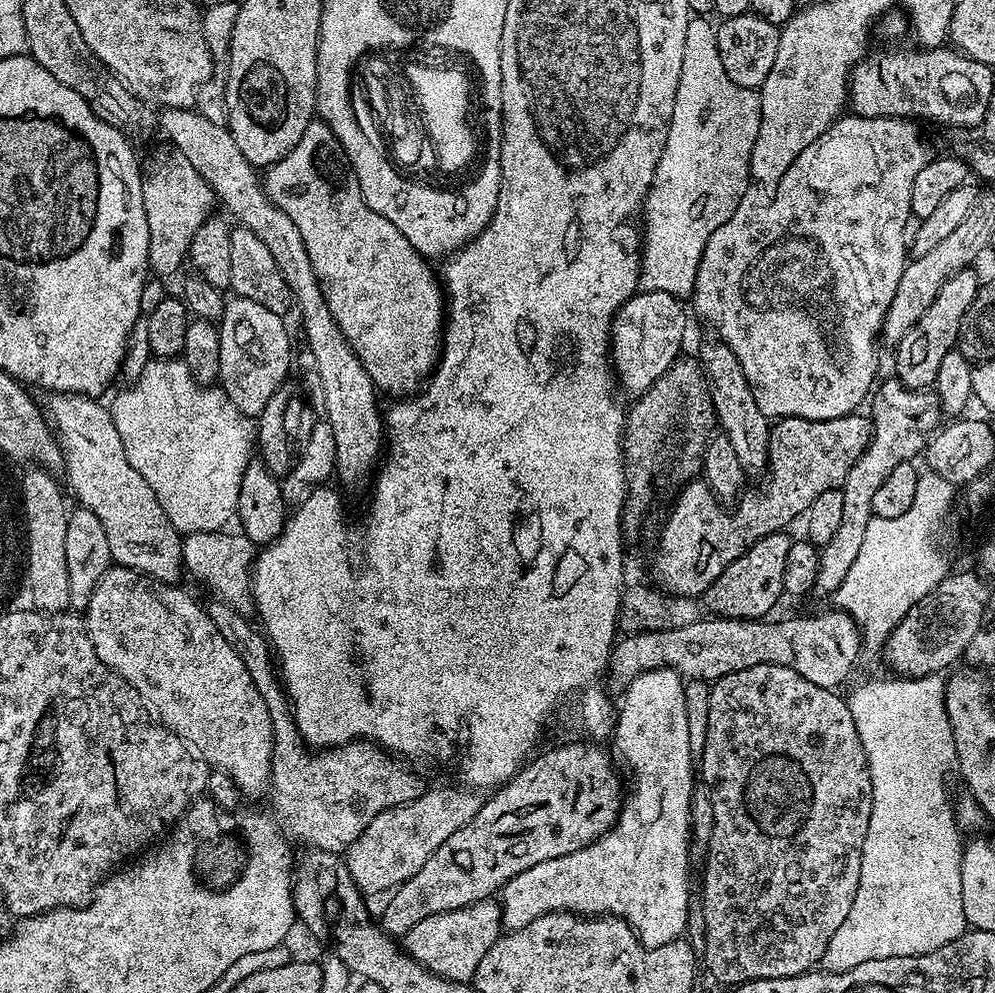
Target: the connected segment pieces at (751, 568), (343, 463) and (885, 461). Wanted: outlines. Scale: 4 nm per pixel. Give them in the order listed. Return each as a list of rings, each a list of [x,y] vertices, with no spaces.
[[[781,530],[766,534],[758,542],[749,546],[748,552],[742,554],[718,578],[712,587],[704,593],[702,600],[705,605],[713,608],[713,613],[724,618],[742,620],[758,620],[769,615],[768,611],[785,595],[784,578],[786,576],[786,554],[793,542],[791,535]]]
[[[165,108],[159,113],[158,128],[168,135],[167,143],[186,154],[190,166],[206,178],[217,201],[228,207],[227,215],[237,225],[254,230],[270,254],[274,254],[274,262],[278,262],[278,270],[282,270],[282,278],[286,278],[286,286],[292,292],[295,311],[300,311],[302,335],[308,339],[307,351],[312,354],[322,378],[326,419],[333,428],[336,443],[335,475],[338,480],[340,476],[344,484],[360,484],[368,475],[369,479],[386,444],[386,420],[376,401],[378,389],[370,374],[366,374],[360,357],[354,354],[350,342],[346,342],[342,330],[338,330],[338,322],[334,322],[330,306],[326,306],[326,298],[318,286],[314,266],[310,266],[310,254],[306,254],[298,226],[294,226],[294,222],[290,222],[284,211],[274,206],[265,194],[257,169],[242,154],[242,150],[238,150],[238,142],[234,142],[227,127],[206,122],[206,118],[192,108]]]
[[[889,378],[884,382],[882,380],[877,385],[871,395],[869,406],[872,422],[871,442],[841,484],[843,494],[841,525],[838,526],[834,538],[821,547],[819,572],[813,588],[815,595],[828,597],[835,595],[838,586],[842,584],[850,567],[858,558],[859,549],[866,538],[866,529],[873,517],[875,491],[882,486],[895,467],[917,459],[916,456],[925,451],[931,436],[942,424],[940,399],[935,391],[907,388],[895,378]]]

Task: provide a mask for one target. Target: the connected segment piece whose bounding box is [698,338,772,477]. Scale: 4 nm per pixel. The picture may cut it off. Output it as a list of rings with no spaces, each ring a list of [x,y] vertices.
[[[719,338],[711,339],[701,346],[698,359],[708,380],[716,424],[723,436],[730,438],[730,446],[734,446],[734,454],[738,454],[738,462],[742,462],[742,470],[749,477],[759,477],[768,466],[768,443],[772,433],[770,418],[758,410],[758,402],[754,402],[754,390],[750,382],[746,382],[746,374],[742,374],[742,362],[734,358],[734,350],[730,350],[730,346],[726,346]]]

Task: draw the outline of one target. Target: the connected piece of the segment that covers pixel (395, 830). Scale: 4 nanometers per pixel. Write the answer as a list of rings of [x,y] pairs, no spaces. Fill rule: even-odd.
[[[438,788],[423,791],[418,799],[384,810],[366,826],[366,830],[346,849],[346,863],[361,892],[391,893],[418,874],[430,855],[442,846],[454,830],[466,826],[480,809],[481,797],[475,791],[461,788]]]

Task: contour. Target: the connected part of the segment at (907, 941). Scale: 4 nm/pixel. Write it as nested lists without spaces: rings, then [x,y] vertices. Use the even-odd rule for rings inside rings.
[[[889,675],[889,680],[864,680],[852,696],[847,697],[848,709],[854,718],[854,726],[858,730],[858,738],[862,738],[862,750],[866,750],[870,782],[872,783],[872,809],[870,810],[870,826],[866,830],[866,842],[862,846],[862,874],[858,878],[858,894],[854,894],[854,906],[850,906],[850,914],[846,914],[846,922],[838,926],[834,938],[830,938],[830,946],[826,946],[826,954],[822,961],[823,971],[849,972],[862,962],[881,960],[882,958],[898,958],[899,956],[921,956],[930,954],[950,942],[963,936],[969,927],[966,914],[962,910],[962,862],[964,861],[964,844],[960,835],[953,801],[948,801],[948,764],[956,758],[956,747],[952,737],[950,718],[944,705],[943,675],[928,675],[920,677]]]

